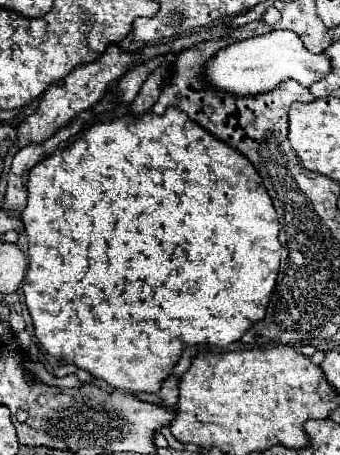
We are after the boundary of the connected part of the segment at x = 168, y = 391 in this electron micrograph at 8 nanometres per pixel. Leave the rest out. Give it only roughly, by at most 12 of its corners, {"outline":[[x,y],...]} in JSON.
{"outline":[[168,376],[156,394],[134,394],[142,402],[174,408],[178,376]]}

